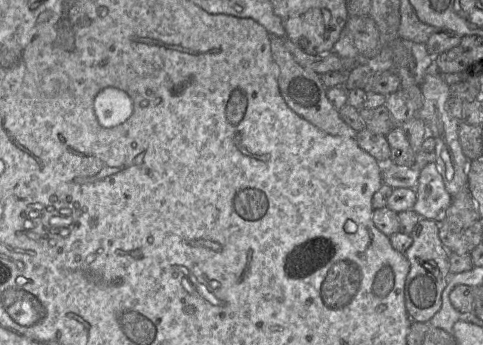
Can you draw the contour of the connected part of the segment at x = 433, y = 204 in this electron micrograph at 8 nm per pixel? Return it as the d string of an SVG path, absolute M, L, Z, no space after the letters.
M435 162L428 163L420 169L415 191L417 200L413 211L423 218L441 222L446 216L453 197L446 190Z

